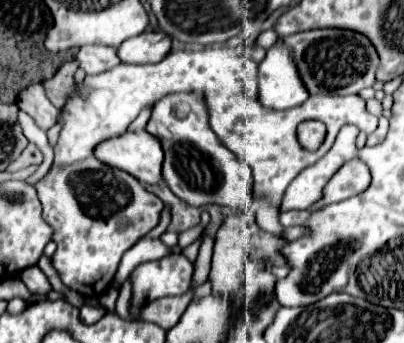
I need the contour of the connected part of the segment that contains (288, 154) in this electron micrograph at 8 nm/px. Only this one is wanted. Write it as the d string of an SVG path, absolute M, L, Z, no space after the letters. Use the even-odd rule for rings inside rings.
M238 45L234 49L206 47L206 49L198 49L198 51L174 51L174 53L166 55L160 63L152 63L152 65L120 63L114 69L108 69L104 73L86 75L84 81L80 85L74 85L74 89L66 95L66 105L60 109L58 123L62 123L62 131L60 131L58 143L54 145L54 165L68 165L72 161L80 161L80 159L92 155L92 149L100 141L104 141L108 137L122 135L128 129L128 125L138 117L138 113L146 105L154 105L156 101L160 101L160 97L164 97L168 93L180 93L180 91L202 91L206 97L206 103L208 103L210 125L212 125L214 133L232 153L236 153L242 161L246 161L254 173L254 197L256 197L256 201L260 197L268 197L268 201L274 207L280 207L280 197L282 197L284 189L292 183L292 179L306 165L316 163L332 147L334 137L340 131L340 125L352 123L352 125L358 125L358 129L364 133L372 133L378 125L378 117L374 117L366 111L366 103L358 95L308 97L306 103L292 107L288 111L268 111L256 101L256 75L258 75L258 65L252 61L252 57L244 45ZM306 119L320 119L326 123L326 129L328 129L322 147L318 147L316 151L308 151L298 143L296 127L298 127L298 123L302 123Z

